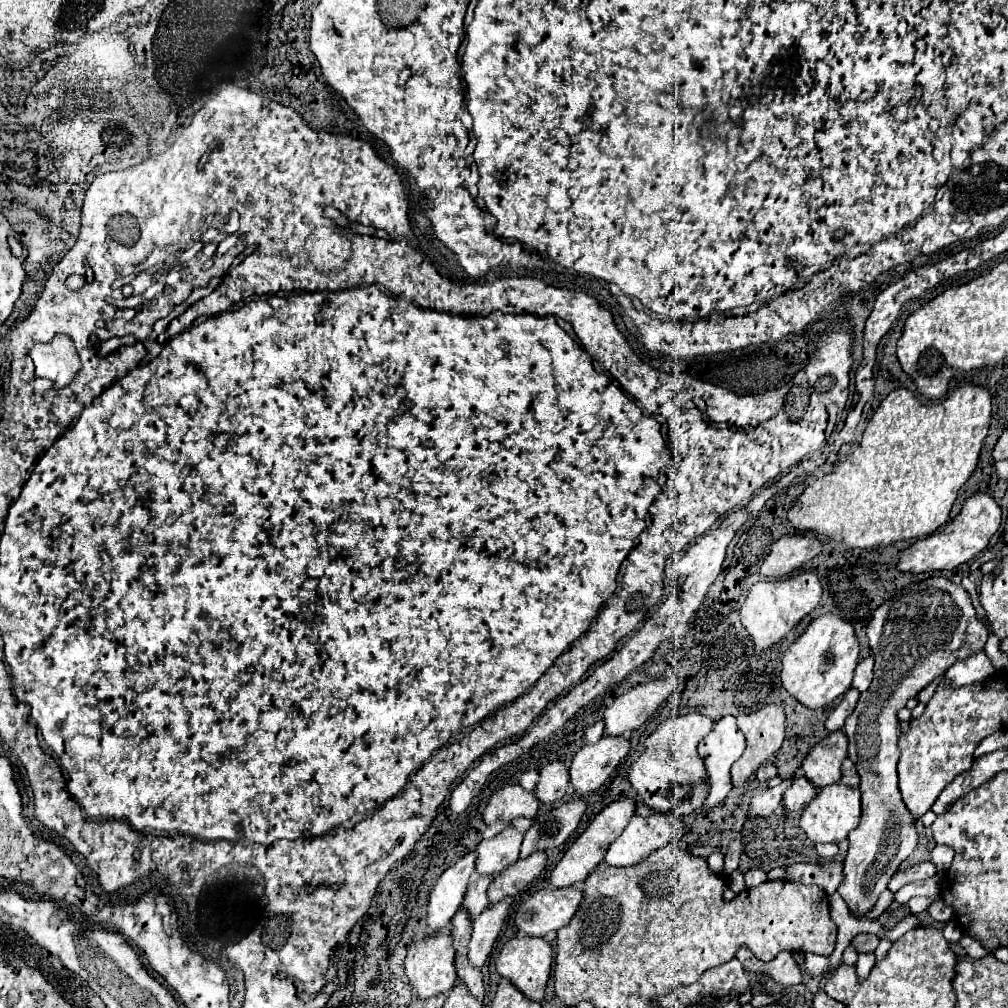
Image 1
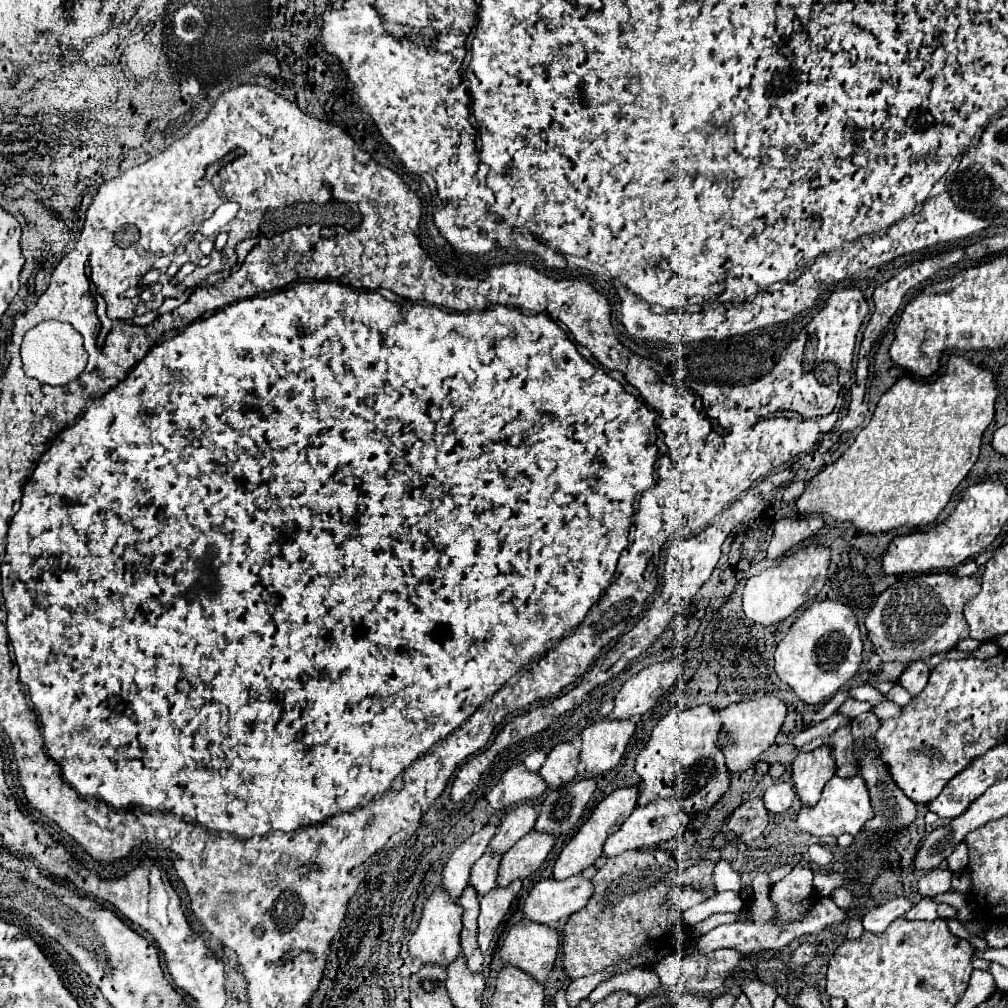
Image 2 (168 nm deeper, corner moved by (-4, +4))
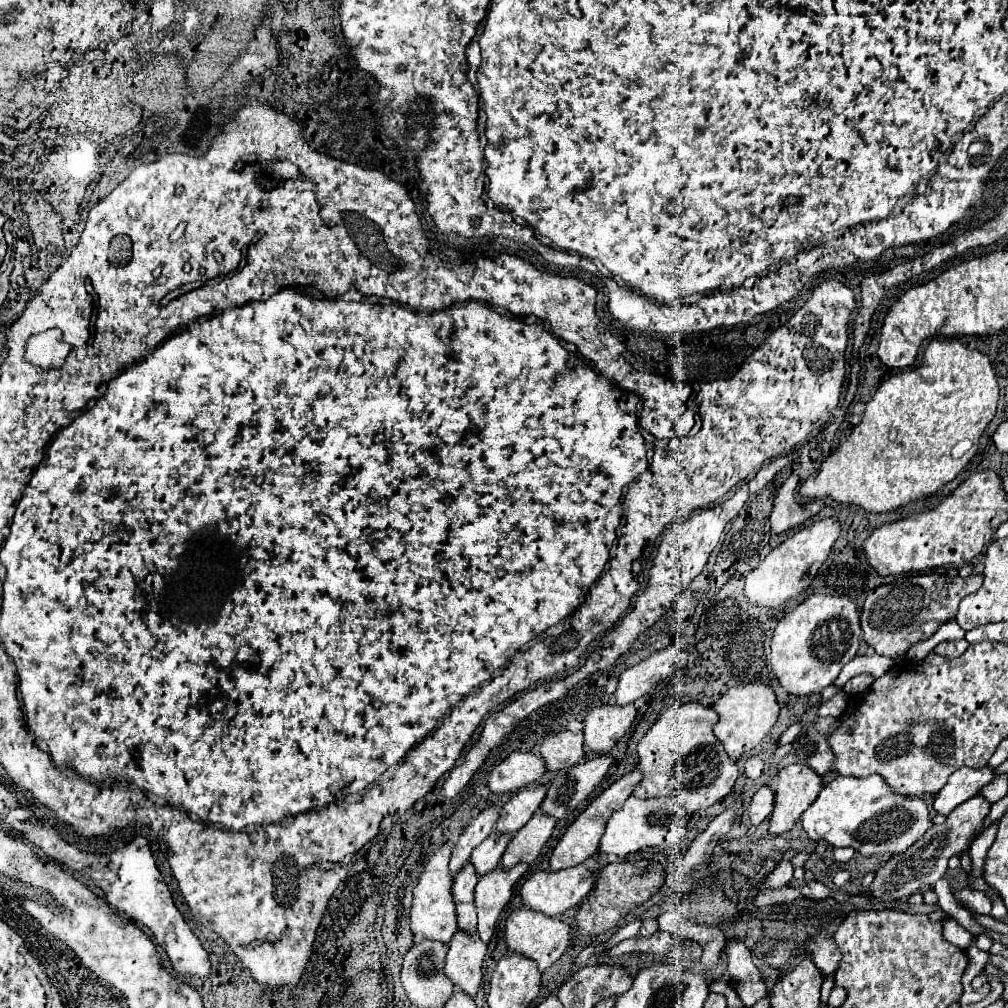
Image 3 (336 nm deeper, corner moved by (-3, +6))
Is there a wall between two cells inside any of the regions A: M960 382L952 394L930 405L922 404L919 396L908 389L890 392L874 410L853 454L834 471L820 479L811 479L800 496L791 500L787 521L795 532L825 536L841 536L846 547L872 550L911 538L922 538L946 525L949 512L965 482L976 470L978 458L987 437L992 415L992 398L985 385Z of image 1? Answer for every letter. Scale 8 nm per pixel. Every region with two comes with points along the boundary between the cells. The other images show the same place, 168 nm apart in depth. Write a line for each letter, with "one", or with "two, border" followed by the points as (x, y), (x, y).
A: one

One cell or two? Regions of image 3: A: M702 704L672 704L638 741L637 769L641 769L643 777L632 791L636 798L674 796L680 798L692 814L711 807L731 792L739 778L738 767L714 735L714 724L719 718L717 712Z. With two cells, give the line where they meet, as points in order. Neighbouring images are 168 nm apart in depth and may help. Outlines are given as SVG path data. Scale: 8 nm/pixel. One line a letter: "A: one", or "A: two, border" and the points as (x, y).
A: one

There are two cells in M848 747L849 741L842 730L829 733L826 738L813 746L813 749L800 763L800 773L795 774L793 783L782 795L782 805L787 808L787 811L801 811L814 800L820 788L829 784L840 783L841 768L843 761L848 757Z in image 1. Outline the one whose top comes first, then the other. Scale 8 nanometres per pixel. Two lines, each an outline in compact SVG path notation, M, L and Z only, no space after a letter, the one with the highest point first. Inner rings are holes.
M836 730L817 742L800 763L800 774L818 788L840 783L843 761L848 757L849 741L842 730Z
M795 774L793 783L782 795L782 805L787 811L801 811L814 800L820 789L815 784L810 783L805 775Z

